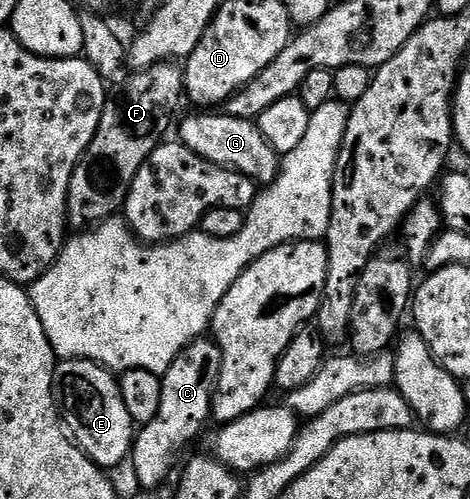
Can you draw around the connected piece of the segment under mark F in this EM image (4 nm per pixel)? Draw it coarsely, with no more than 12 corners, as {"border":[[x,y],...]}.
{"border":[[176,62],[133,71],[71,173],[67,223],[124,208],[185,90]]}

